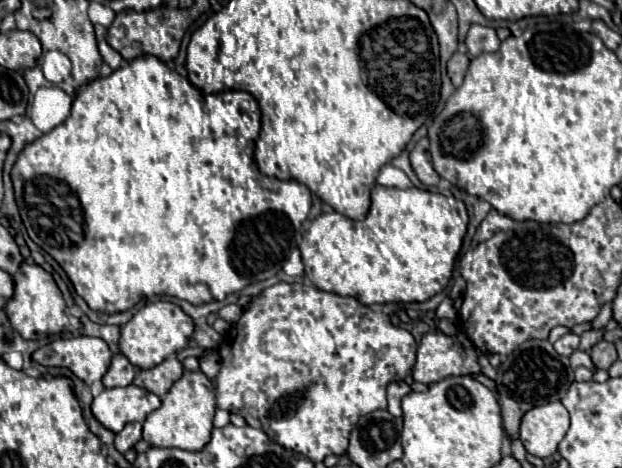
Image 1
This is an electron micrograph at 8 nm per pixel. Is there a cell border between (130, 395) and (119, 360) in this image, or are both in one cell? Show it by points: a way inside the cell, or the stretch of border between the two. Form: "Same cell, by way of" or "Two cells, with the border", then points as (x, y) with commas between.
Two cells, with the border (102, 388), (125, 387), (130, 386), (133, 383)

